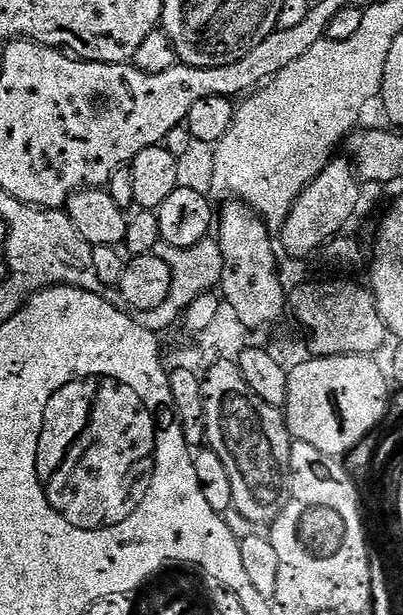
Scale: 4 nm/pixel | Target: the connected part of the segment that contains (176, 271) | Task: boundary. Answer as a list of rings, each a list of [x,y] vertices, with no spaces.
[[[208,237],[201,240],[194,247],[172,247],[170,244],[160,241],[153,254],[165,261],[169,271],[171,271],[172,287],[165,301],[155,310],[145,310],[136,312],[134,320],[139,322],[141,327],[156,333],[164,333],[169,327],[184,316],[186,310],[189,309],[191,303],[195,299],[207,292],[216,290],[221,283],[223,275],[223,253],[219,249],[219,245],[214,238]]]

